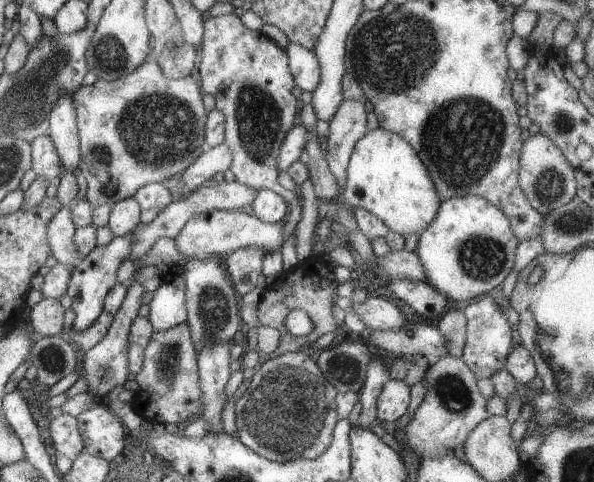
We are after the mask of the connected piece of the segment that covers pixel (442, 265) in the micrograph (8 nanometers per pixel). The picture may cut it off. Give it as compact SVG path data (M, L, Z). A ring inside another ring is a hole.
M477 195L441 202L433 221L418 235L415 253L423 265L425 282L450 303L496 292L511 273L518 239L501 209Z

